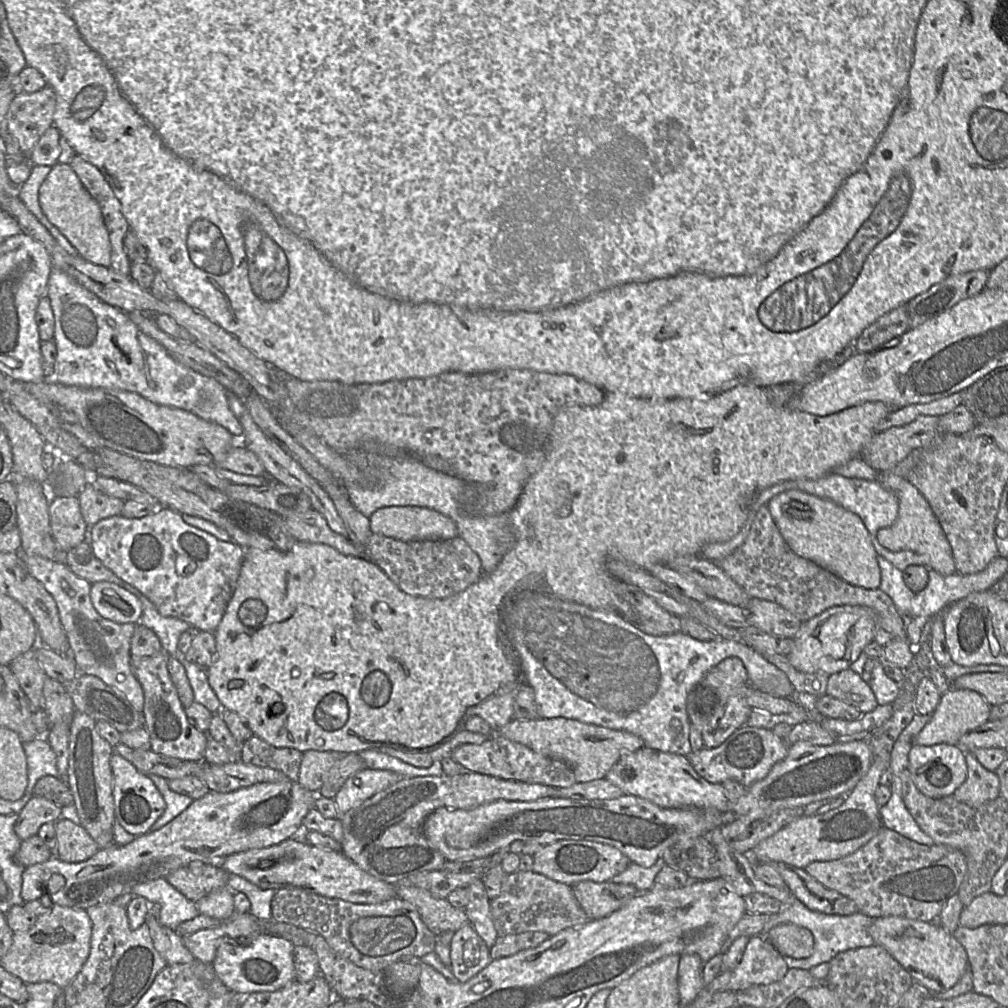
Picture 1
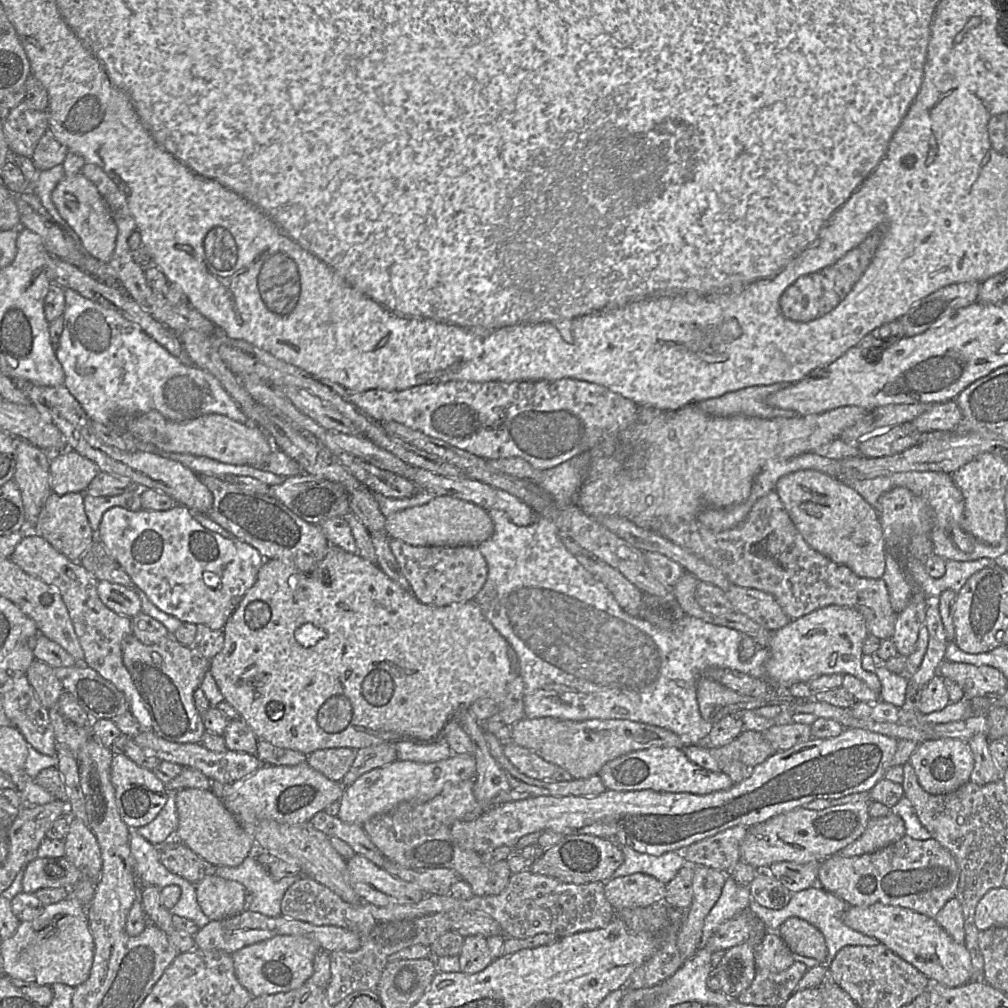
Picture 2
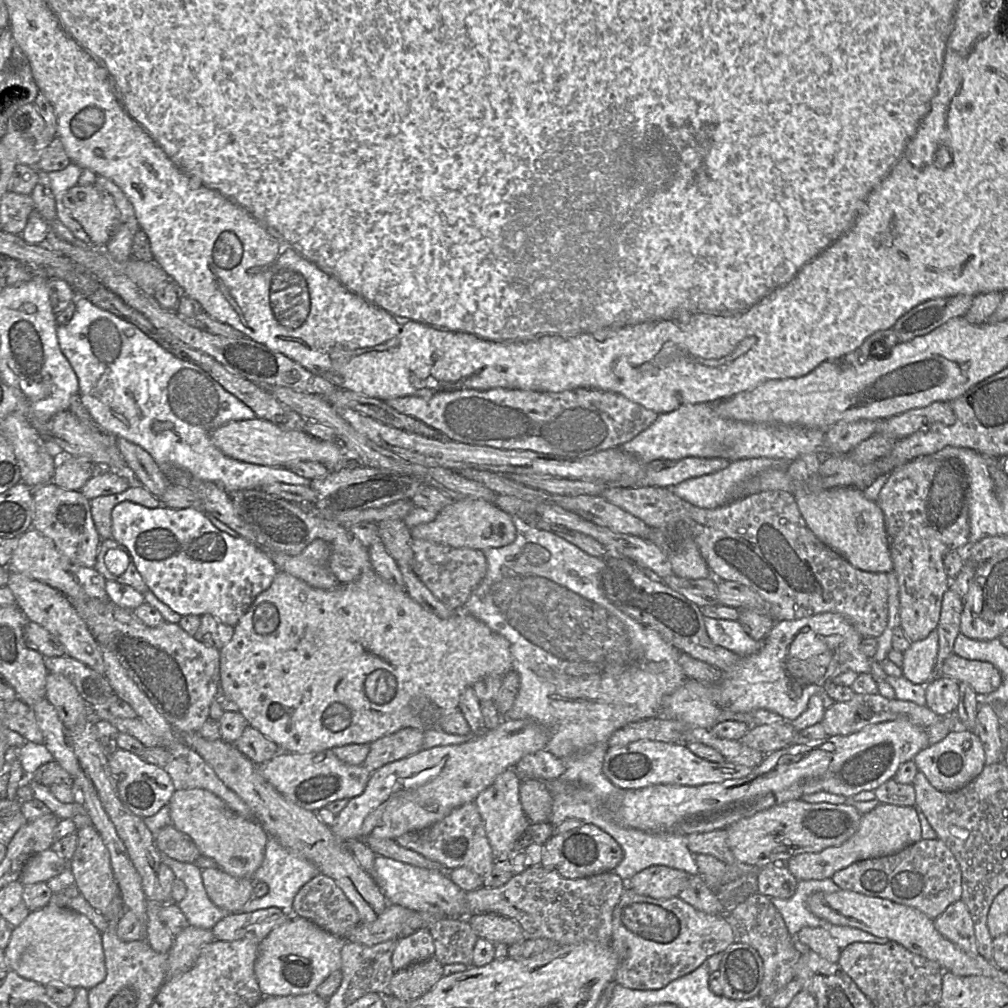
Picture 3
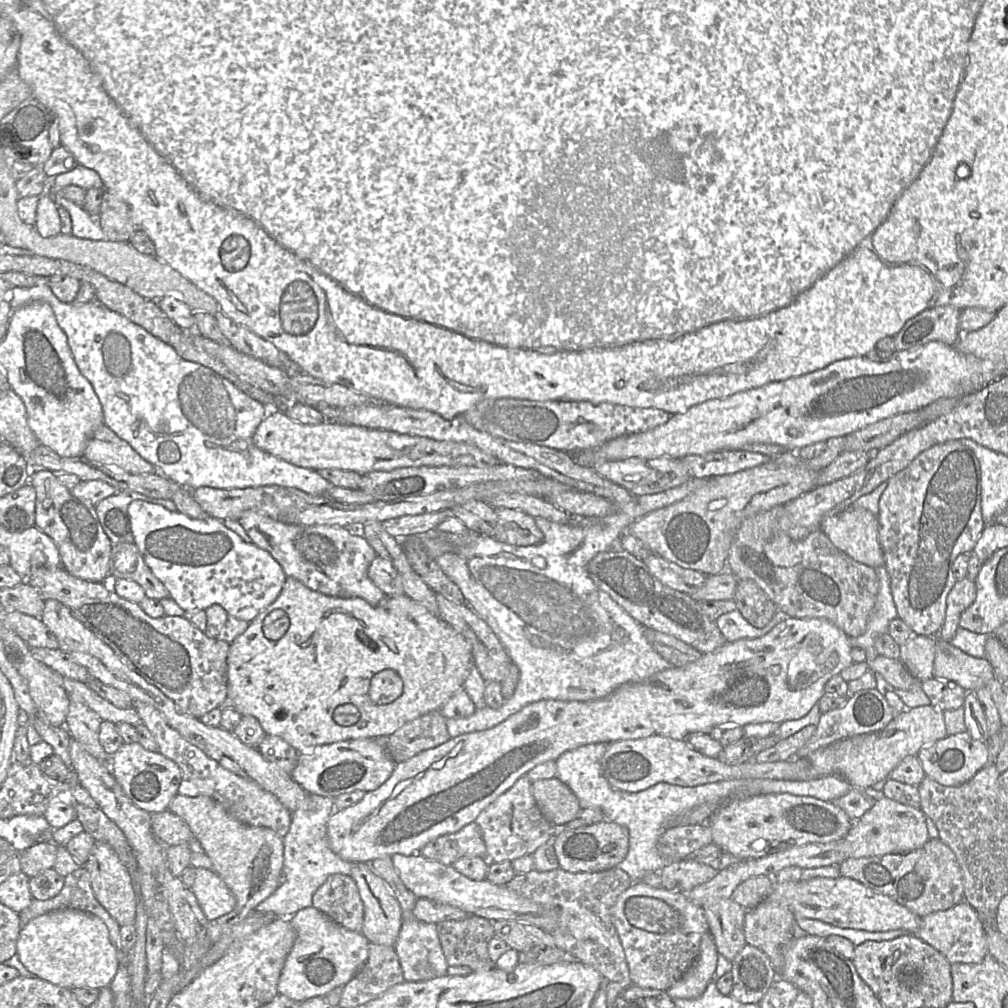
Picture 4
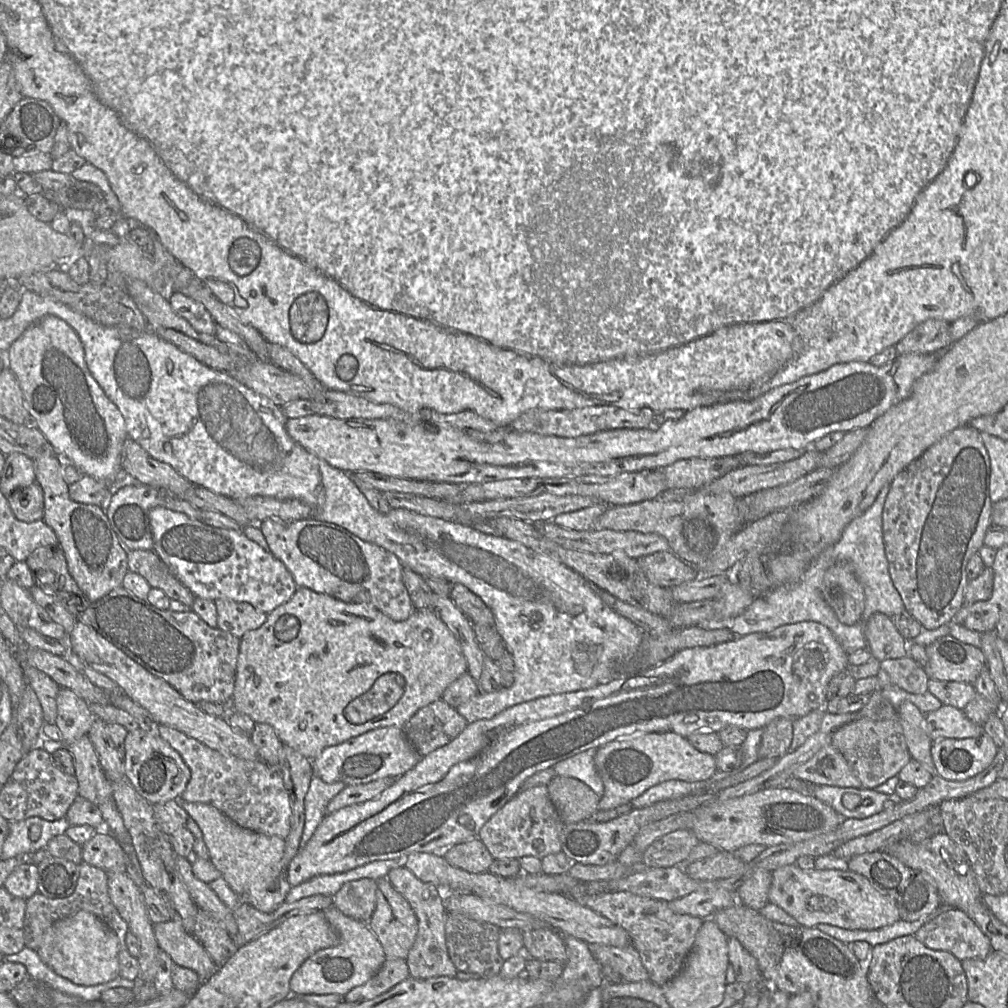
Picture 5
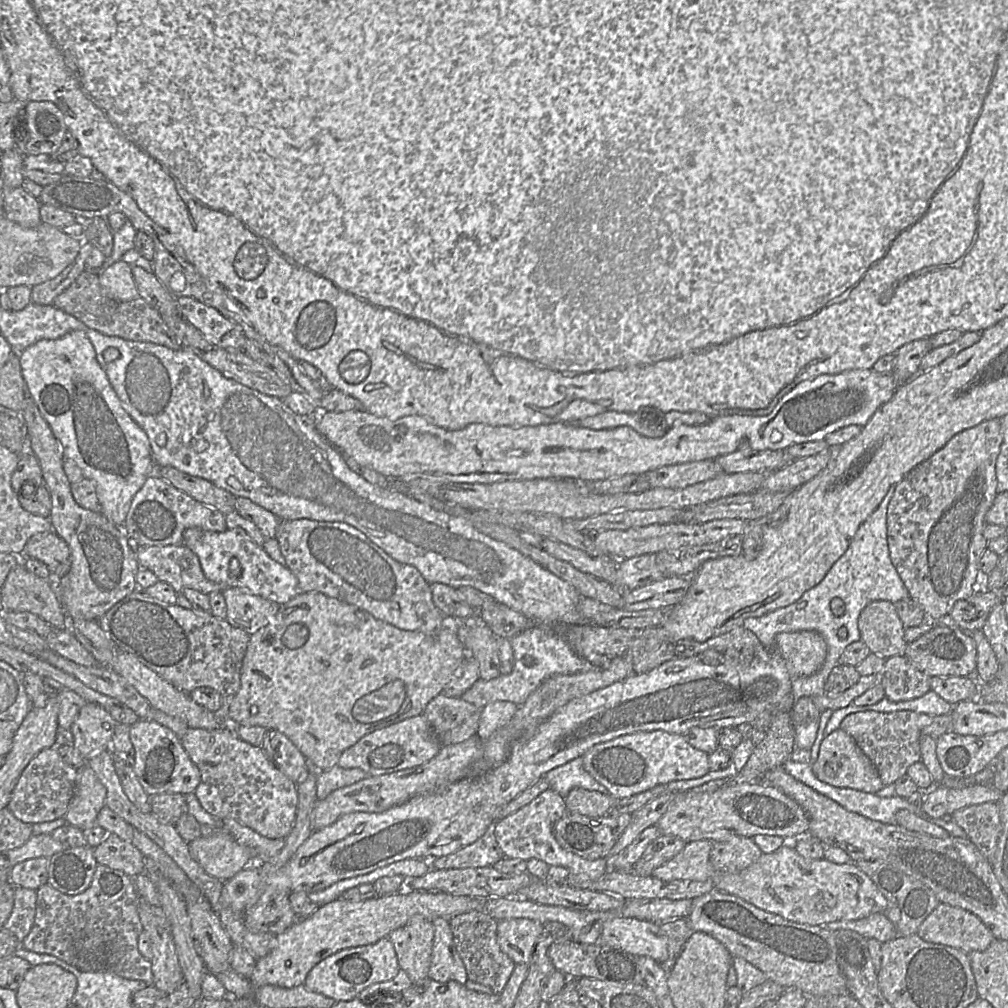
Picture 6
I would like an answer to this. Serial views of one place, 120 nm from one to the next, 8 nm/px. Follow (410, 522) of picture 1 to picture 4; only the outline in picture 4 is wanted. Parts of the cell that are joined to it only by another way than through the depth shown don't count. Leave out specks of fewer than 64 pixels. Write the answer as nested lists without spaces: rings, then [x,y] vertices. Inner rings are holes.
[[[498,508],[497,524],[492,537],[514,546],[529,546],[540,543],[543,533],[534,517],[517,510]]]

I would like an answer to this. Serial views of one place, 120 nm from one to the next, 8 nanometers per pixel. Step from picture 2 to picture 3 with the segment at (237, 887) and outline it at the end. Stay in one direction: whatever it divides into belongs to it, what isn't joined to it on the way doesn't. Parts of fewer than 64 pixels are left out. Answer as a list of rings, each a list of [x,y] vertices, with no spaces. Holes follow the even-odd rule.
[[[206,868],[201,873],[206,893],[219,908],[229,913],[240,912],[252,899],[253,882],[234,877],[221,868]]]

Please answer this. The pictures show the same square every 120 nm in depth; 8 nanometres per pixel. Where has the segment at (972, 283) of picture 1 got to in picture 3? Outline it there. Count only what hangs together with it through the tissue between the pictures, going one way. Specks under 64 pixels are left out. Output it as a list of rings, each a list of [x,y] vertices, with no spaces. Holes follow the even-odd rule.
[[[959,294],[927,300],[902,315],[893,329],[899,342],[926,335],[950,319],[964,316],[975,296]]]

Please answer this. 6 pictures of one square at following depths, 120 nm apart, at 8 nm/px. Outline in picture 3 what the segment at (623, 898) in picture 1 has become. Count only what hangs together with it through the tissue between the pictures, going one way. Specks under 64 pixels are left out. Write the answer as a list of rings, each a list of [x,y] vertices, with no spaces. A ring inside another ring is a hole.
[[[658,865],[634,875],[626,881],[625,888],[654,899],[671,899],[679,895],[691,877],[685,871]]]

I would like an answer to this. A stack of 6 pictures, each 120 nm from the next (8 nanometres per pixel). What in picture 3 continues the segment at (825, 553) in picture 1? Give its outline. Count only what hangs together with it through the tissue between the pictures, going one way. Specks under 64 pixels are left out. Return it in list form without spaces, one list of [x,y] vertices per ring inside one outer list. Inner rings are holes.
[[[820,453],[804,454],[787,467],[794,483],[792,495],[808,528],[855,568],[874,573],[892,572],[884,515],[876,502],[868,499],[861,489],[853,487],[835,487],[818,492],[807,488],[807,480],[818,473],[823,457]]]

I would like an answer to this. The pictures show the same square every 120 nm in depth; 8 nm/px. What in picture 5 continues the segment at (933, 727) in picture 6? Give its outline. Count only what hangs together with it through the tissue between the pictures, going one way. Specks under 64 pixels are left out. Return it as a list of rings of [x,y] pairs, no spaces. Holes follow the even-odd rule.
[[[897,714],[888,720],[860,719],[846,723],[833,732],[830,744],[845,757],[863,788],[875,789],[897,776],[912,759]]]

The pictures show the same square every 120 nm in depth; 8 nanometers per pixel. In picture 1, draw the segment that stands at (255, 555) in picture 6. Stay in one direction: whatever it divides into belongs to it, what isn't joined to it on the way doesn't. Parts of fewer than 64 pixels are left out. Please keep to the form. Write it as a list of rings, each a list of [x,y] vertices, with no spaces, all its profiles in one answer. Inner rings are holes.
[[[159,506],[153,514],[141,518],[126,518],[122,515],[114,515],[100,520],[95,525],[91,526],[89,531],[91,535],[90,545],[95,556],[121,580],[129,583],[143,593],[154,604],[161,615],[183,620],[199,631],[214,632],[217,629],[235,591],[245,557],[245,548],[235,542],[221,541],[212,534],[187,524],[183,520],[181,513],[168,506]]]

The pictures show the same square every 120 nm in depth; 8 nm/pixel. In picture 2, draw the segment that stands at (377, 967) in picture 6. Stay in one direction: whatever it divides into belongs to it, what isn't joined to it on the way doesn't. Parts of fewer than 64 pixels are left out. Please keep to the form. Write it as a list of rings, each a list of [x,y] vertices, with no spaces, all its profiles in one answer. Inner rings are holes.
[[[277,935],[232,953],[235,975],[239,983],[253,996],[276,994],[296,989],[313,974],[313,961],[319,944],[303,936]]]

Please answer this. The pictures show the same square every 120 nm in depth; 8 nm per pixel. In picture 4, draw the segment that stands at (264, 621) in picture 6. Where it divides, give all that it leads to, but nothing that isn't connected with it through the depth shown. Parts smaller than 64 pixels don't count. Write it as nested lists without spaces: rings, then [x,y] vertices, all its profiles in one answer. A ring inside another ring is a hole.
[[[212,605],[206,609],[207,624],[204,634],[211,639],[225,641],[231,644],[243,634],[250,622],[230,615],[220,605]]]

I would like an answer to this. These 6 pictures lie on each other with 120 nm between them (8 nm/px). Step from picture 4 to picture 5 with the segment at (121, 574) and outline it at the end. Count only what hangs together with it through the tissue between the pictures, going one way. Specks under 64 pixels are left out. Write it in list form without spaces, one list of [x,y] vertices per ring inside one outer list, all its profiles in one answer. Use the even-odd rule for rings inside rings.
[[[153,550],[128,551],[128,568],[129,572],[141,575],[151,588],[162,590],[170,599],[189,608],[194,604],[195,596],[170,572]]]

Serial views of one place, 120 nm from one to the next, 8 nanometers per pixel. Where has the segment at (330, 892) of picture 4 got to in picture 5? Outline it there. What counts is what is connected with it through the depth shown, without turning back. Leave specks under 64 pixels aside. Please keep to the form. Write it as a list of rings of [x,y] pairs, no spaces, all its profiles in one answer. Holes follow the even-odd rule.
[[[376,880],[348,881],[332,896],[332,905],[344,915],[367,923],[376,906]]]

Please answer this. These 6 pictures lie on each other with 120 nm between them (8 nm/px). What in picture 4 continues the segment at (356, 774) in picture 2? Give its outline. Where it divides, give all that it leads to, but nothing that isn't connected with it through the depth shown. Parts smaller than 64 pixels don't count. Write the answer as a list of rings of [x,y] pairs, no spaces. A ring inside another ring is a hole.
[[[440,709],[406,723],[384,739],[387,754],[395,763],[400,763],[447,742],[451,737],[446,721]]]

